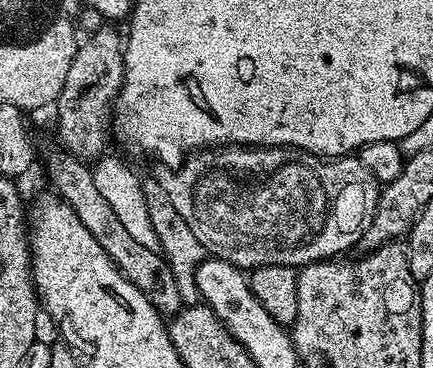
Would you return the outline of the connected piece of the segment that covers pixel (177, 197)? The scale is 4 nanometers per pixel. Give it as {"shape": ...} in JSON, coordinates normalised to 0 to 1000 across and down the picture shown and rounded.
{"shape":[[[503,397],[480,408],[457,410],[439,421],[416,451],[402,454],[393,478],[370,481],[376,516],[386,538],[395,538],[395,560],[413,571],[413,592],[441,614],[441,636],[460,647],[467,677],[485,698],[522,707],[559,734],[582,734],[619,717],[661,717],[693,731],[709,717],[725,717],[730,707],[755,707],[785,698],[804,674],[824,674],[838,636],[857,614],[871,579],[871,552],[880,535],[882,503],[855,473],[848,451],[838,451],[822,421],[808,418],[785,429],[744,429],[725,424],[721,413],[697,413],[693,402],[587,402],[582,397]]]}

